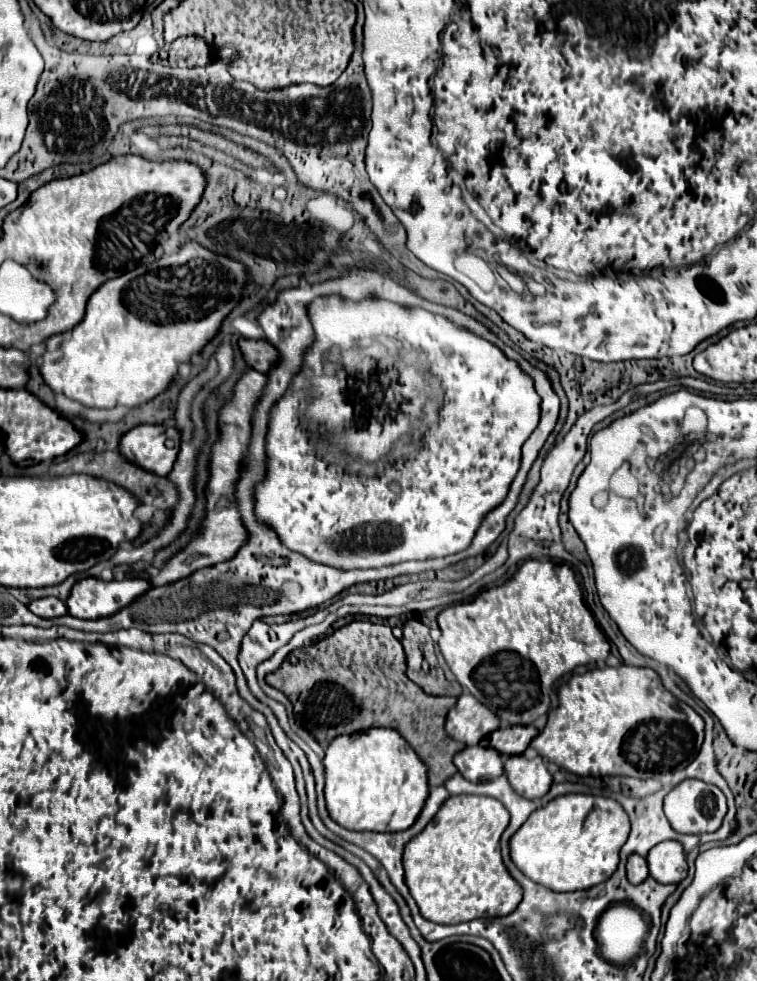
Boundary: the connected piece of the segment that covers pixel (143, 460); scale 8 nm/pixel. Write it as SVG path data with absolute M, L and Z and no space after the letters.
M138 425L122 435L120 453L140 469L166 477L178 455L180 435L174 427Z

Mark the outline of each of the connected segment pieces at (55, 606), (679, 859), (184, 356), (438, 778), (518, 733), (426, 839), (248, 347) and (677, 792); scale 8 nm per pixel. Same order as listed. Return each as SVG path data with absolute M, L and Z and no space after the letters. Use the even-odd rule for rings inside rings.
M44 597L44 599L34 599L28 609L36 613L38 617L60 617L66 613L66 605L58 597Z
M664 841L650 849L646 855L650 875L658 883L678 883L688 873L686 853L678 841Z
M188 241L186 245L180 247L180 251L176 251L174 255L168 255L168 257L162 257L150 265L140 265L116 279L110 279L106 281L104 285L100 285L88 299L86 303L86 313L84 313L84 319L72 329L72 331L66 331L66 333L58 333L58 335L52 335L44 345L44 355L42 355L42 365L40 365L40 375L44 379L44 383L54 391L54 393L62 393L78 403L82 403L84 407L104 407L104 409L112 409L116 405L124 405L124 407L138 407L138 405L144 405L146 401L150 401L152 397L156 397L158 393L162 393L168 383L174 379L176 371L178 371L178 363L190 363L192 355L194 353L200 353L202 347L216 335L222 319L232 311L232 307L238 303L240 295L242 295L242 285L244 285L244 279L246 279L246 269L244 265L240 265L238 261L232 261L228 257L222 257L222 255L216 255L208 249L204 249L202 245L194 243L194 241Z
M354 621L310 647L294 649L284 659L282 667L276 673L266 675L266 683L282 691L292 701L296 723L308 729L322 747L328 747L328 743L336 735L358 733L370 727L390 727L390 729L396 729L408 741L408 745L418 753L418 757L428 765L430 785L442 785L446 779L450 779L456 773L456 767L452 763L454 753L466 747L460 741L454 741L452 737L448 737L444 731L446 713L454 707L456 697L434 697L434 695L422 693L422 689L406 677L404 663L406 661L404 661L402 645L392 635L392 629L388 625Z
M514 725L496 729L494 733L486 735L480 745L490 747L502 755L520 755L530 745L534 735L538 735L538 729L534 725Z
M452 795L434 819L406 843L402 865L406 885L422 913L432 923L456 925L478 917L502 917L522 901L522 887L506 871L498 839L508 825L506 807L484 795Z
M242 337L242 339L238 339L238 349L240 349L244 361L260 373L270 371L278 359L278 351L272 345L268 345L268 341L264 341L264 339L244 339Z
M686 779L664 797L664 813L678 833L710 833L720 827L726 815L726 797L716 785L698 779Z

